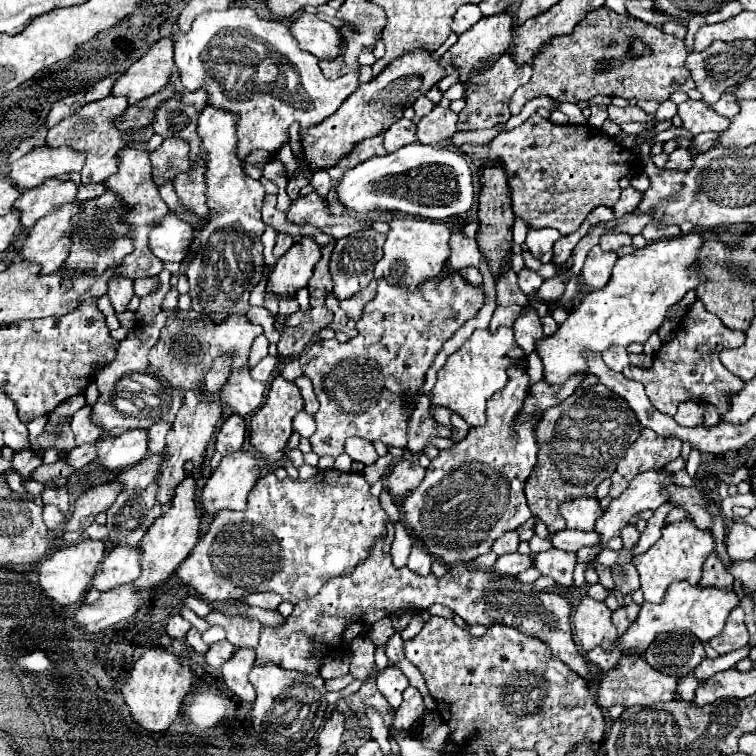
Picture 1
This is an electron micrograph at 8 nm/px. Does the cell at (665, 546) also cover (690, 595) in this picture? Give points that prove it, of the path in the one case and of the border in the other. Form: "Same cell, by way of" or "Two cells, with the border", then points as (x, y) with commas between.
Two cells, with the border (645, 601), (652, 603), (662, 602), (665, 592), (667, 591), (667, 588), (670, 587), (672, 583), (675, 582), (687, 581), (692, 585), (697, 585)

